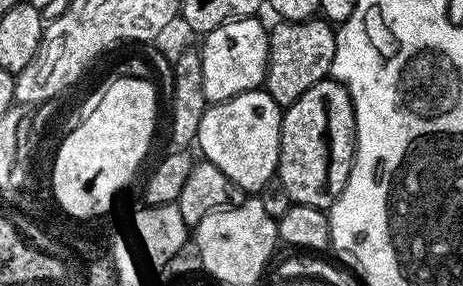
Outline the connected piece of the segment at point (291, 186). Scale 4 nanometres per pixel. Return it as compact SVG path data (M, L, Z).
M339 78L318 81L298 101L283 108L280 117L280 156L276 174L293 203L331 209L346 189L356 159L356 110Z

